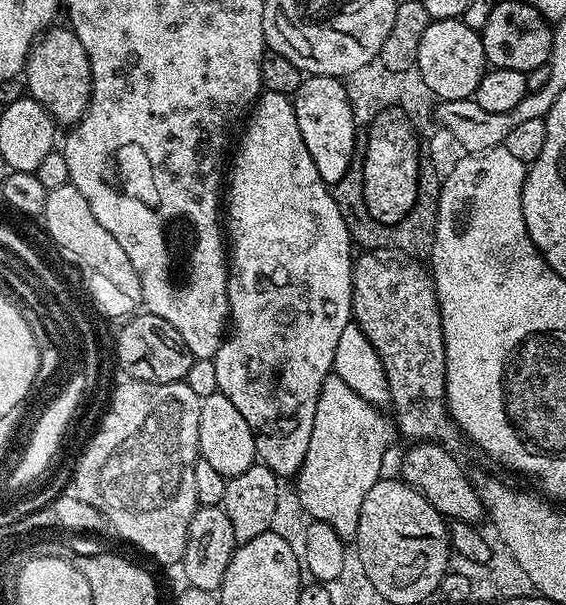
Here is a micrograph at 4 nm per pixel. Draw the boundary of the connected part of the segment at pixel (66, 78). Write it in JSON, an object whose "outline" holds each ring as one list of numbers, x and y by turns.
{"outline":[[65,24,46,30,29,51,23,81,28,97,34,98,53,117,54,123,72,127,88,110,93,87,91,64,83,44,79,44,79,36,75,36,75,32]]}

